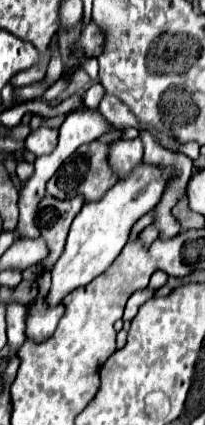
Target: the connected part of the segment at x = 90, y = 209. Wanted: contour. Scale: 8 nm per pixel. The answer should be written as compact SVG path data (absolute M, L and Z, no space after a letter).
M141 163L127 175L127 179L119 179L117 185L113 185L103 199L85 203L79 215L71 223L71 231L65 243L65 249L61 257L57 259L53 267L53 283L47 295L49 305L59 305L65 295L69 295L73 289L85 287L91 283L97 275L101 275L123 251L123 247L129 241L131 227L137 223L139 217L155 209L155 205L161 201L167 185L179 175L177 169L173 167L159 167L159 165L149 165Z

